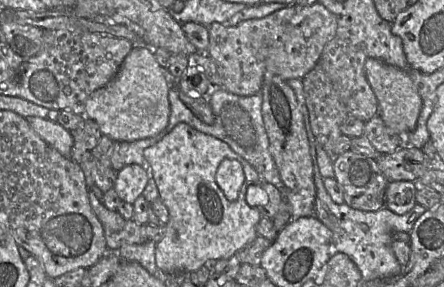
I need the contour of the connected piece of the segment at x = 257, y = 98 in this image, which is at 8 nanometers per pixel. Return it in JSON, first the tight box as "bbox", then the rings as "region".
{"bbox":[120,88,287,199],"region":[[[172,88],[169,89],[168,99],[170,104],[170,116],[168,125],[164,130],[153,137],[133,141],[120,141],[120,154],[125,165],[139,164],[146,170],[148,179],[152,178],[152,169],[143,156],[144,150],[159,142],[178,123],[184,122],[200,132],[212,135],[224,141],[235,153],[248,161],[258,173],[260,181],[273,184],[278,188],[283,199],[285,199],[287,189],[271,155],[269,140],[264,126],[261,93],[251,96],[238,96],[224,89],[213,91],[209,97],[209,103],[214,115],[214,122],[212,124],[206,124],[197,118]]]}

